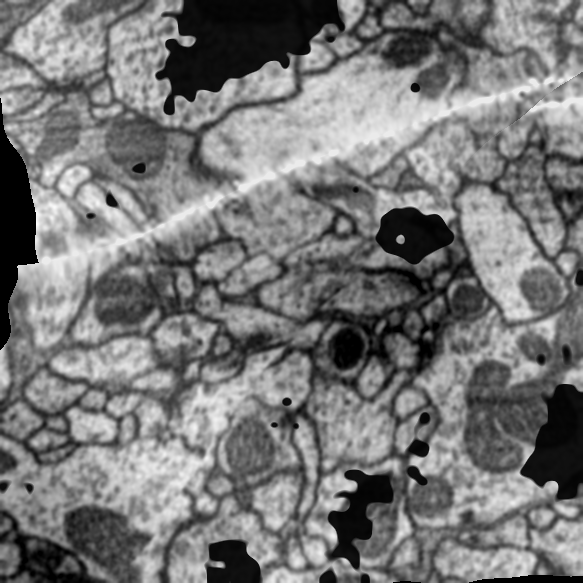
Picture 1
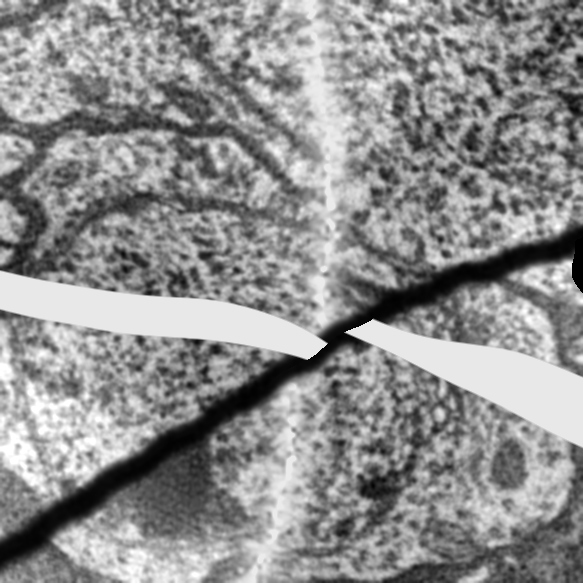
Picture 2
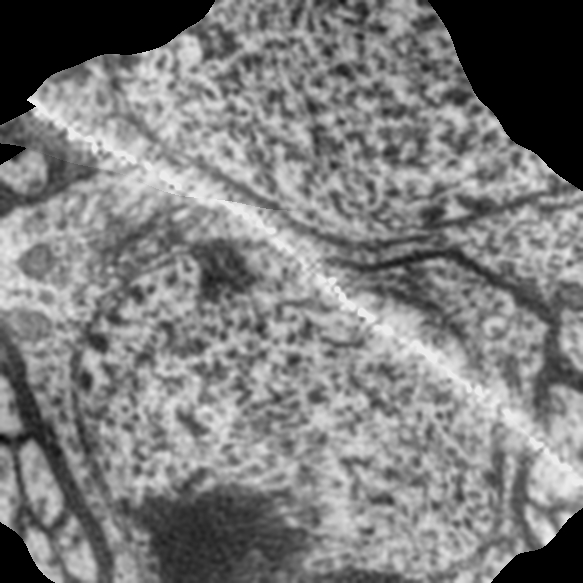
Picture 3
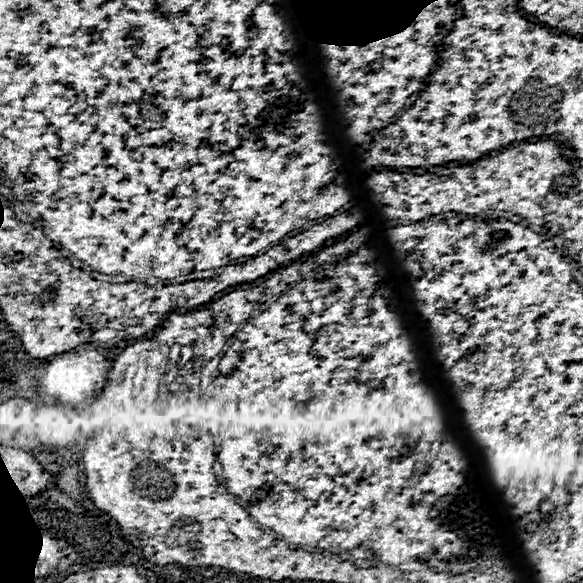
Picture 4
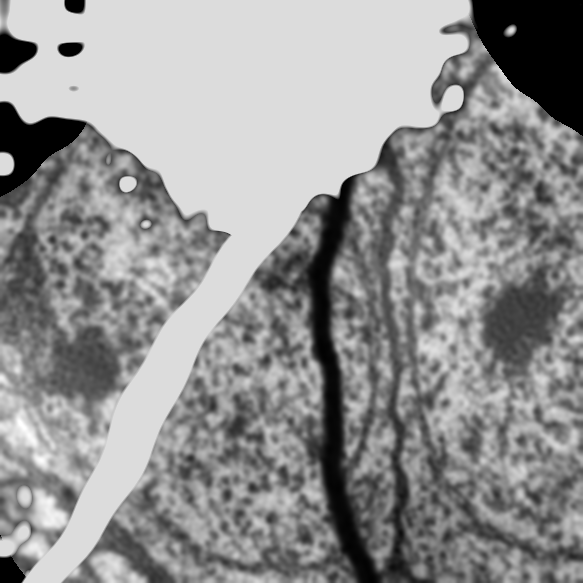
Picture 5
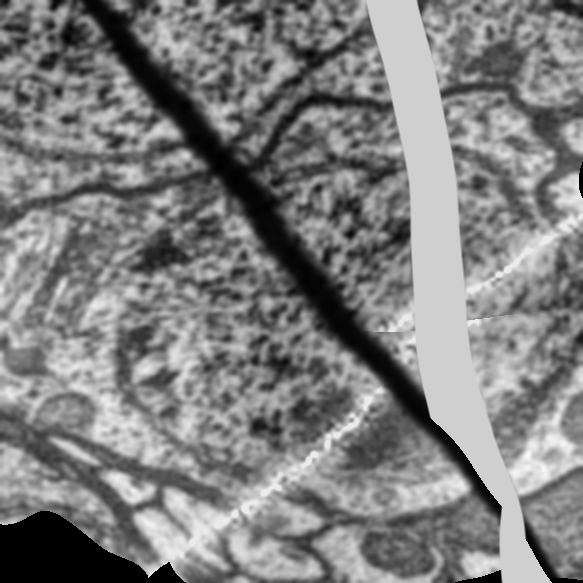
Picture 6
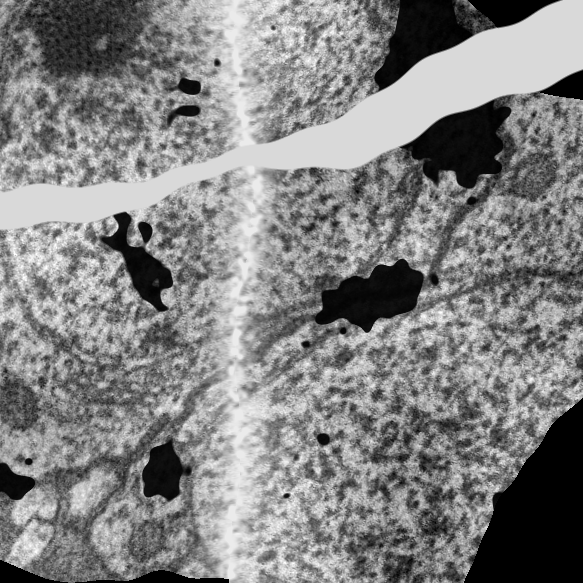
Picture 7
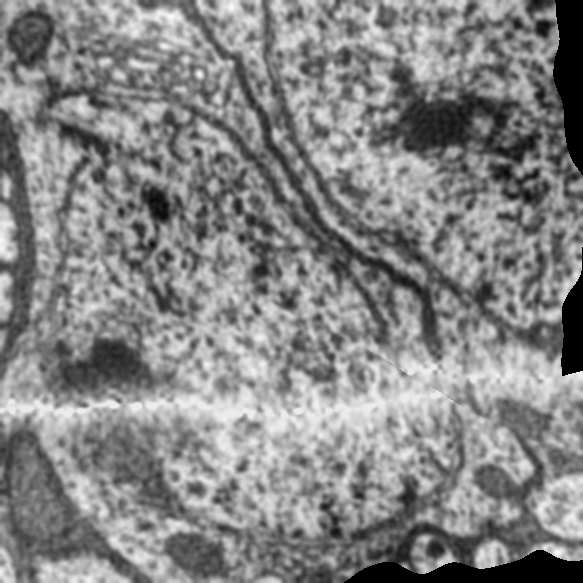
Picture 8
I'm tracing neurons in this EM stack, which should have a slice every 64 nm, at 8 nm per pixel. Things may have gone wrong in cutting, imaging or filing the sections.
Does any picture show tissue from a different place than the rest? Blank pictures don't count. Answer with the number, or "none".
1

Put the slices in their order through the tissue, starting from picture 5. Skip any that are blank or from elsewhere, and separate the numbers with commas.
5, 8, 4, 7, 6, 3, 2

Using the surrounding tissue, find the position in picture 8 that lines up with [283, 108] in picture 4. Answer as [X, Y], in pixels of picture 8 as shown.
[441, 126]

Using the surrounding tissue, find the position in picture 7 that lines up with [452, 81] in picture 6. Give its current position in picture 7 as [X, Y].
[479, 211]

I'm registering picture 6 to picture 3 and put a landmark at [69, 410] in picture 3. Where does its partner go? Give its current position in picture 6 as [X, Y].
[172, 444]

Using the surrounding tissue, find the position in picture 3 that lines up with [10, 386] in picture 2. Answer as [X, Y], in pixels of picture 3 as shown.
[479, 560]

